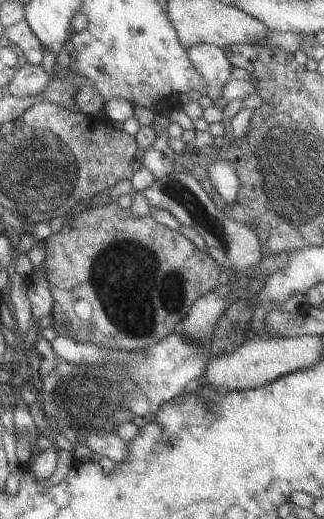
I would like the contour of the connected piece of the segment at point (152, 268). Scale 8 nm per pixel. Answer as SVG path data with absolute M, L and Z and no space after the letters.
M109 202L106 205L86 208L73 219L64 223L63 229L59 233L51 234L47 239L45 260L43 261L44 273L50 286L50 293L54 305L51 311L53 316L54 329L58 335L71 337L73 341L95 343L102 346L103 349L117 349L119 351L139 351L139 349L151 349L156 342L161 341L163 337L171 335L178 324L185 319L187 313L191 310L193 303L199 297L207 295L211 289L218 285L218 279L221 275L219 268L220 260L215 254L211 256L203 250L197 248L187 237L181 235L177 230L169 229L155 221L151 215L145 217L135 217L130 209L122 209L117 203Z

